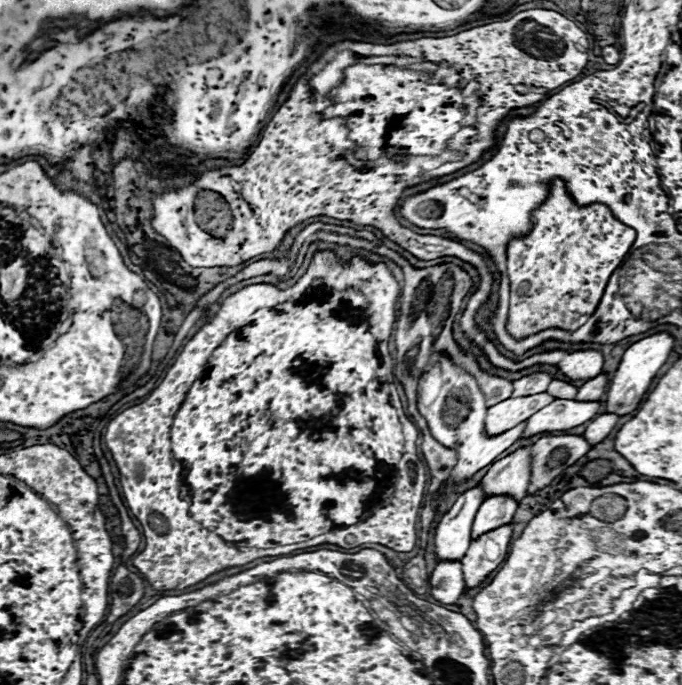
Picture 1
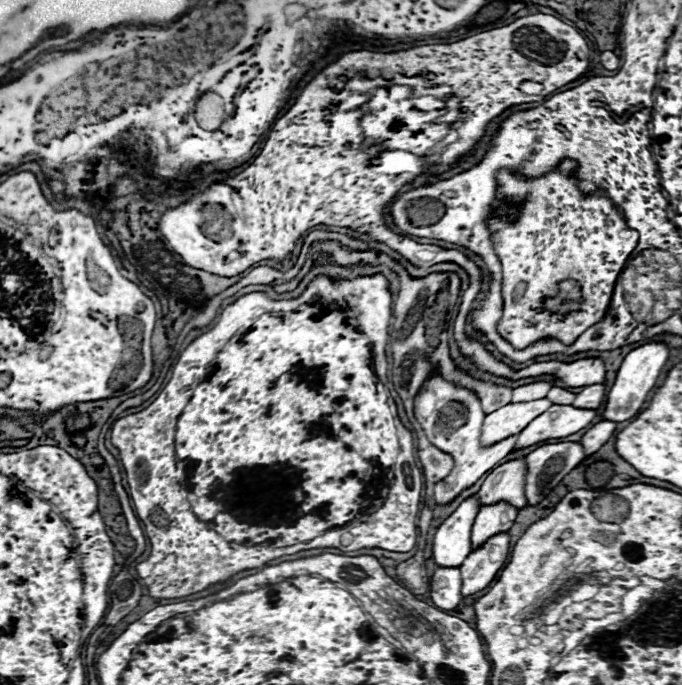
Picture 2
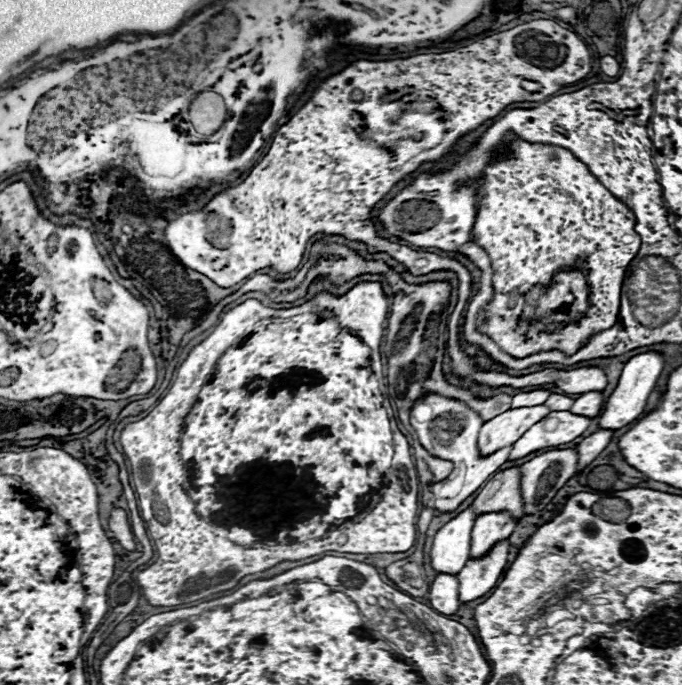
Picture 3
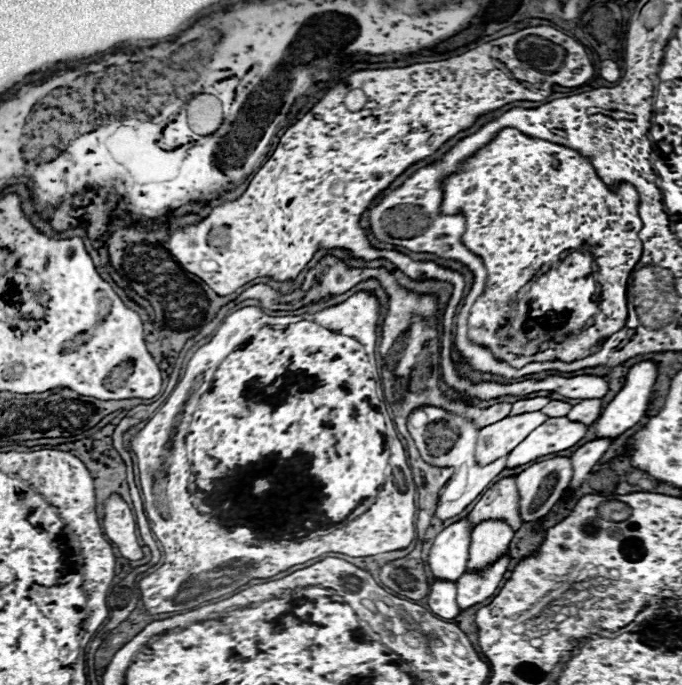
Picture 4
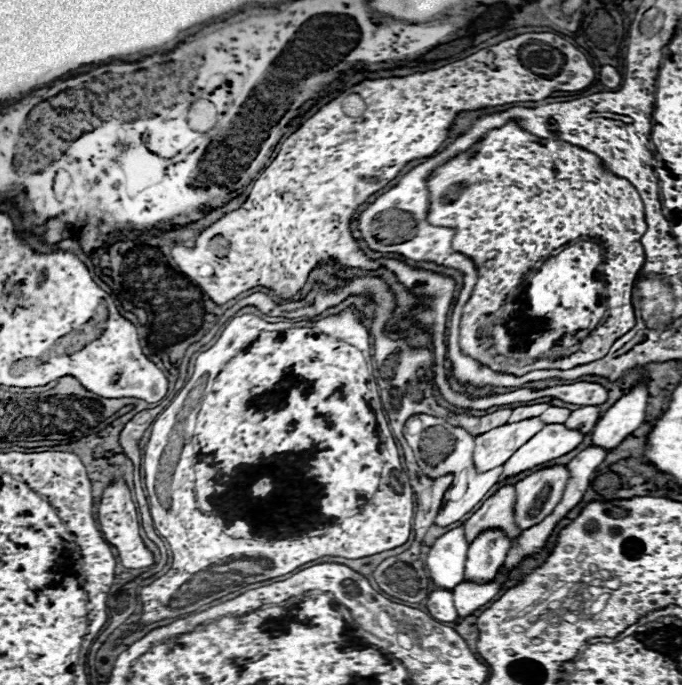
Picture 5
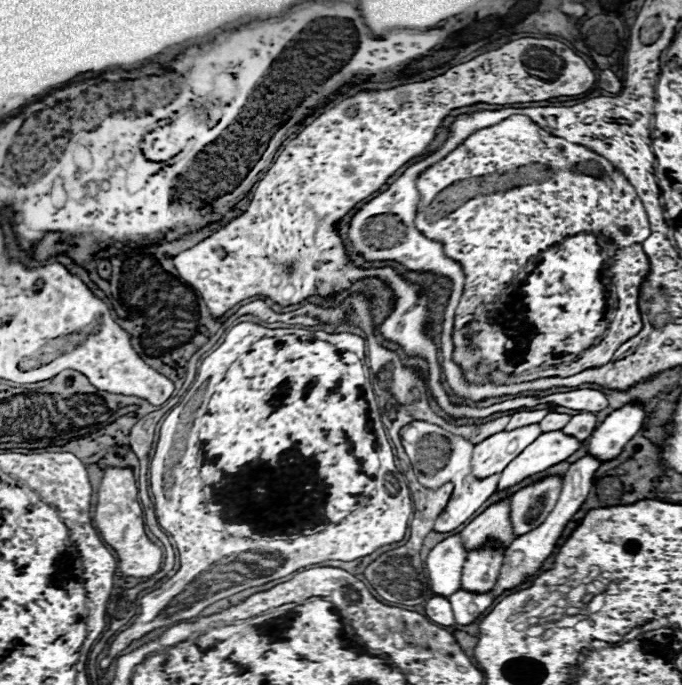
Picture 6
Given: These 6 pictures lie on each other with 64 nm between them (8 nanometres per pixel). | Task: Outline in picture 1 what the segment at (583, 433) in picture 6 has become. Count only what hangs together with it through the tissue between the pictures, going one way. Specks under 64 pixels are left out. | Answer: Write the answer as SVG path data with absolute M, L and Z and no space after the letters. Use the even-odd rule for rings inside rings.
M606 372L594 376L592 380L586 380L580 386L580 390L576 394L576 400L600 400L604 396L604 392L606 392L606 384L608 384Z

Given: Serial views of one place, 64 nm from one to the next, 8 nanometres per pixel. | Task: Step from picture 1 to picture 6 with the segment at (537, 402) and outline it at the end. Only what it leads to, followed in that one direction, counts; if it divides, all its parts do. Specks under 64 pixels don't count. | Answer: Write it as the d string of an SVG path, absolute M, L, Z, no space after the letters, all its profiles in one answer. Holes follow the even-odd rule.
M530 424L516 430L502 430L492 434L474 446L472 474L476 478L486 478L490 474L502 472L530 442L540 436L540 426Z

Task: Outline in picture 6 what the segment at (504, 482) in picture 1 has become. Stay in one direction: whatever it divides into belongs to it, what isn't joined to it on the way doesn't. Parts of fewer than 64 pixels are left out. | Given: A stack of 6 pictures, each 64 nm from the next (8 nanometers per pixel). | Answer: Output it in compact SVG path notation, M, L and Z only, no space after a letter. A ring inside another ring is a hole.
M508 494L500 502L490 504L482 514L478 514L472 522L468 522L462 530L462 544L466 550L482 546L486 538L496 538L504 546L508 546L516 536L510 522L510 500Z

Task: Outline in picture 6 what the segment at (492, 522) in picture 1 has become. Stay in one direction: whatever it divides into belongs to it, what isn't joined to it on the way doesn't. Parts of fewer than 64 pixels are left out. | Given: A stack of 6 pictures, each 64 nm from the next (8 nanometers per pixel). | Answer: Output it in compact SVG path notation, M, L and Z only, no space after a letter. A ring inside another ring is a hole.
M488 540L478 550L470 550L462 572L462 588L470 592L492 590L502 568L504 552L506 548L492 540Z

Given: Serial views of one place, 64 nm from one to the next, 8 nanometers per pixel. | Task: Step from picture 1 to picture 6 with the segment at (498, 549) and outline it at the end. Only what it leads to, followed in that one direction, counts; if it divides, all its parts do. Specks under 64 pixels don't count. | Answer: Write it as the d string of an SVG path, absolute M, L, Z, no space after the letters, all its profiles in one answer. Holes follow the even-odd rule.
M460 588L450 596L450 602L452 602L456 624L464 626L470 624L474 618L478 618L494 602L494 596L492 590L486 594L470 594Z

